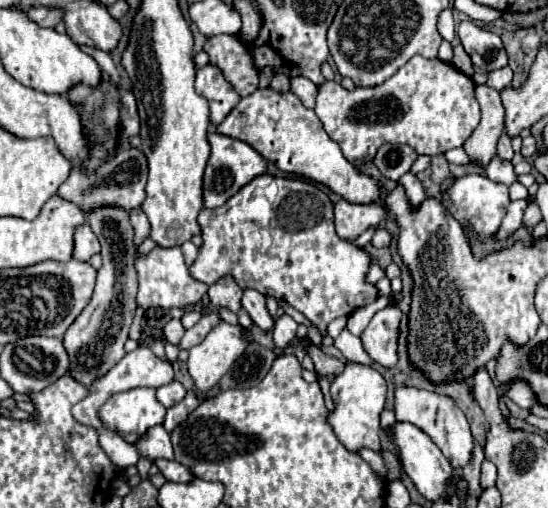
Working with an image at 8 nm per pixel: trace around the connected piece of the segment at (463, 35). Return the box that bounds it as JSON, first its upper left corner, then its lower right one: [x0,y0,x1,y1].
[457,20,507,72]

